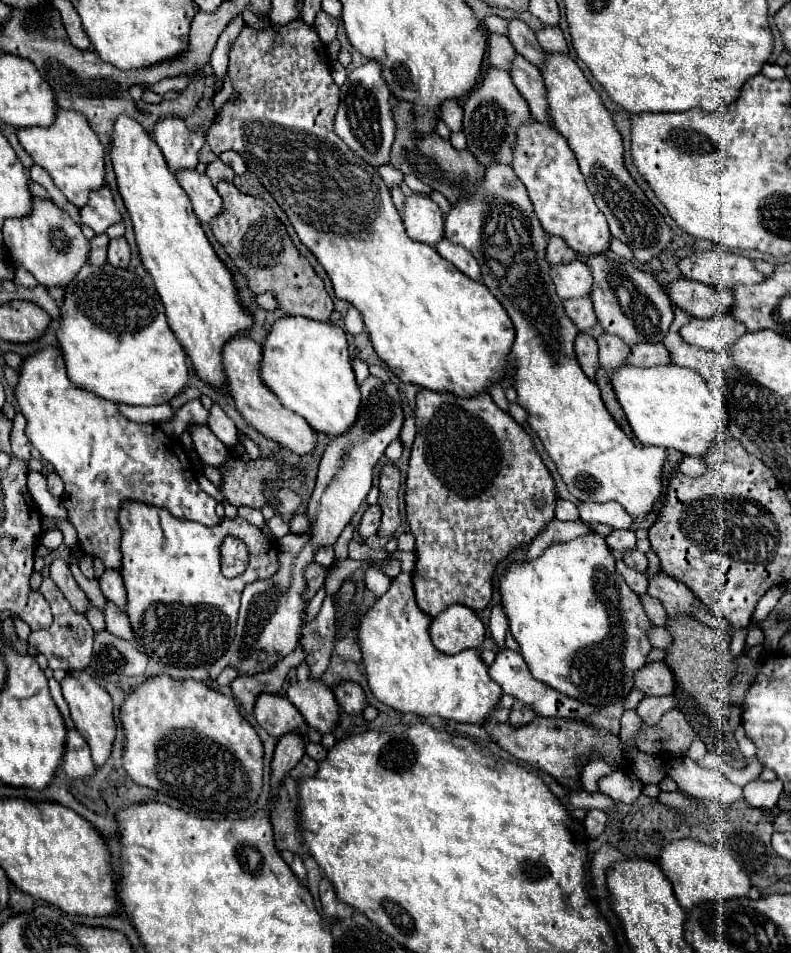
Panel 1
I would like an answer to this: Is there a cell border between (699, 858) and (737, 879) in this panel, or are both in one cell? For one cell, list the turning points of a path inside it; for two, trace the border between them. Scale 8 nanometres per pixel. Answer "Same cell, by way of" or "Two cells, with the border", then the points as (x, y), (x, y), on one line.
Same cell, by way of (726, 862)

